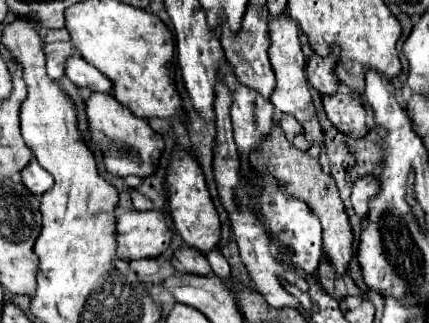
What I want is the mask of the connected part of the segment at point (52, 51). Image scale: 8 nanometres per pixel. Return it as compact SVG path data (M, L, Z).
M51 42L45 44L45 56L47 56L47 74L51 78L63 78L65 76L65 64L69 56L75 54L75 48L71 42Z

